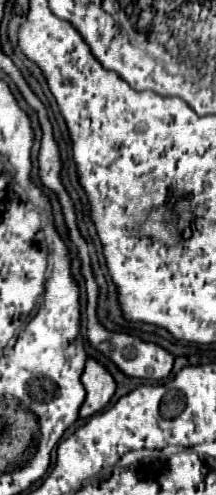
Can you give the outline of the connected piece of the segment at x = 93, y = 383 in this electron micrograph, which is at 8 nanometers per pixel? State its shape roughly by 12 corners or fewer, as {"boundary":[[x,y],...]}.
{"boundary":[[87,360],[83,386],[87,398],[79,410],[89,418],[103,410],[117,388],[111,372]]}

